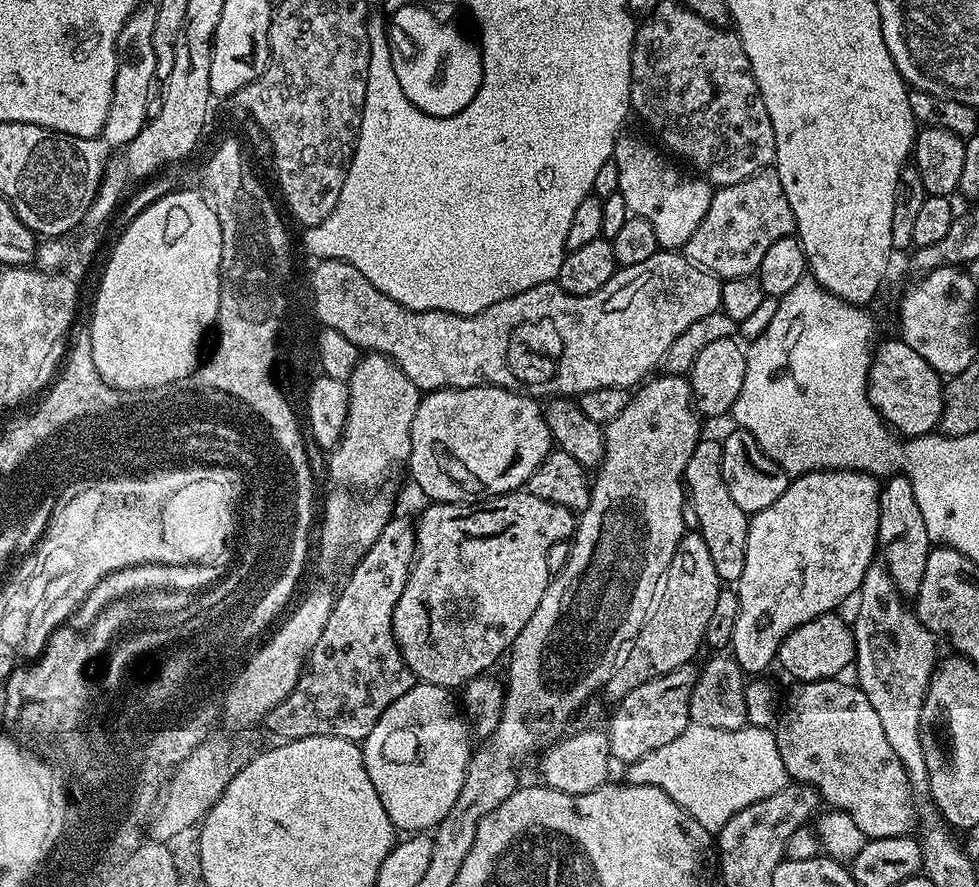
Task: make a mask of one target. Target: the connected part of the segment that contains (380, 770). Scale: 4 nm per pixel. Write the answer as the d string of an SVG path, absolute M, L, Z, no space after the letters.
M418 682L388 707L386 714L378 718L374 730L370 730L362 742L366 774L370 774L374 790L378 790L382 810L386 810L390 822L401 833L424 834L435 830L446 818L446 814L450 814L454 802L458 802L462 782L466 782L466 770L474 751L473 733L457 697L455 700L452 696L455 695L442 686Z

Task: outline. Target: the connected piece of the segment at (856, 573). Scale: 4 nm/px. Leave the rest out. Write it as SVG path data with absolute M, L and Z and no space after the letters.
M849 468L803 472L789 483L778 502L770 502L766 510L751 513L746 538L746 566L742 566L742 578L738 582L738 622L734 622L730 645L730 655L741 672L763 673L760 672L763 668L774 664L780 644L790 630L827 612L836 612L843 600L851 601L859 593L866 570L878 556L881 487L881 481L870 472L855 472Z

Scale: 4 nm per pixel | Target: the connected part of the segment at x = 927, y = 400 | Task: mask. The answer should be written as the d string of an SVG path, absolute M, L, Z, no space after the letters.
M895 338L872 353L872 365L868 367L868 397L885 424L901 437L915 438L937 431L944 409L944 384L942 376L929 362L920 358L904 340Z

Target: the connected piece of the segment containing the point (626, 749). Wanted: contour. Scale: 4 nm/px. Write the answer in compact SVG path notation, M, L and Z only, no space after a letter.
M685 666L670 674L662 674L644 685L630 690L626 698L615 705L612 721L606 725L613 761L627 766L650 754L650 750L658 750L658 746L666 746L666 742L674 742L682 730L689 726L690 702L692 688L696 685L697 673Z

